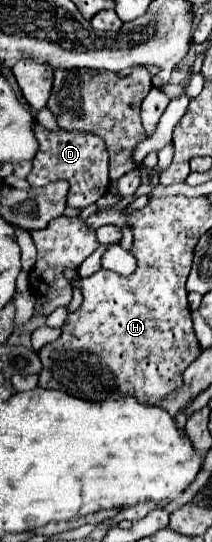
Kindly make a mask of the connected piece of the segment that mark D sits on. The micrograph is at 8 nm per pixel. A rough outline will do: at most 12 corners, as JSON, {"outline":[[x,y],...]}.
{"outline":[[36,124],[28,182],[66,180],[70,208],[110,186],[104,140]]}

